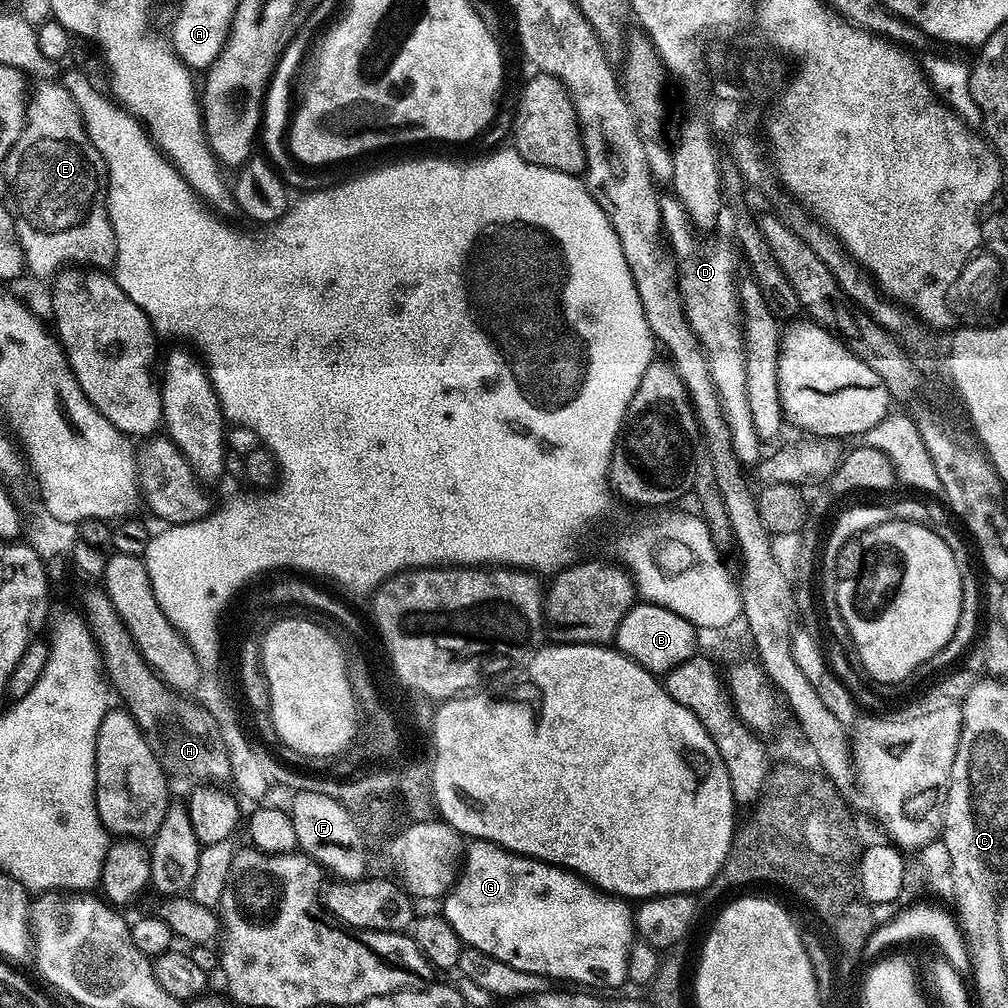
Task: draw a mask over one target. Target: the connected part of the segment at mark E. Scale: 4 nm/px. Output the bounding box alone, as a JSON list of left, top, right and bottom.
[2,83,116,280]

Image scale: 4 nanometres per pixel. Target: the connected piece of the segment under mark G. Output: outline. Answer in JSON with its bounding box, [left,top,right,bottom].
[442,840,634,990]

